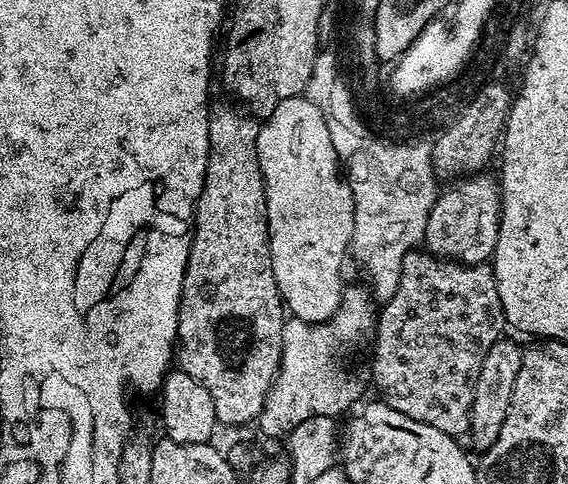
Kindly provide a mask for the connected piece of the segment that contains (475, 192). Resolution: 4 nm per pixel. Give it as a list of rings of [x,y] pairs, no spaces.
[[[479,172],[459,177],[451,181],[450,186],[441,191],[434,199],[434,206],[428,216],[424,246],[435,258],[444,258],[451,262],[461,262],[463,266],[480,266],[489,263],[494,257],[496,240],[500,232],[502,219],[502,191],[497,177],[489,178],[489,173]]]

